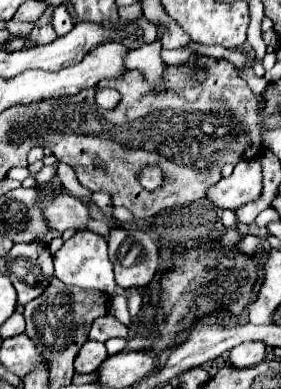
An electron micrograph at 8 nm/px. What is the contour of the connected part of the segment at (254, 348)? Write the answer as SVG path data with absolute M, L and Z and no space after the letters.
M247 341L247 343L241 343L237 347L233 347L231 351L231 363L239 369L243 367L253 367L257 363L261 363L265 359L265 345L259 343L259 341Z

